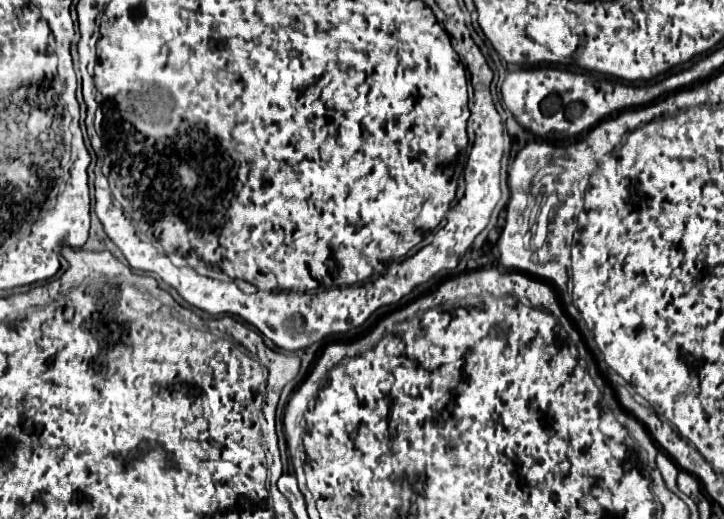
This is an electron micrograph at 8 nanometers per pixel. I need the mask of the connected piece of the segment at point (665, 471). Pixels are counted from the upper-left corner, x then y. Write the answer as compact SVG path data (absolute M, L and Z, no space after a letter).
M658 453L658 457L656 457L656 463L658 463L658 469L660 469L660 473L662 473L662 477L664 477L664 481L668 483L668 489L672 491L672 493L678 493L680 489L678 489L678 483L676 483L676 477L678 477L678 473L680 473L680 469L676 467L676 463L666 455L666 453Z

